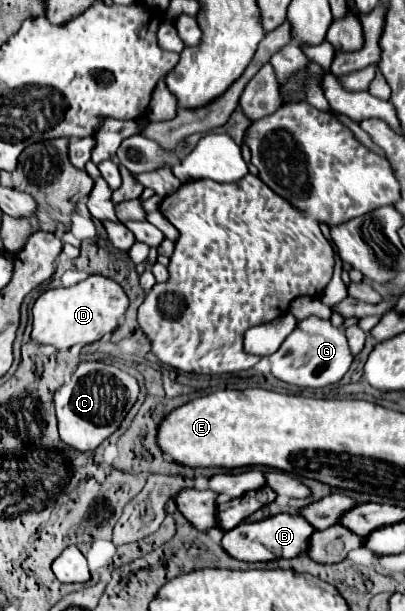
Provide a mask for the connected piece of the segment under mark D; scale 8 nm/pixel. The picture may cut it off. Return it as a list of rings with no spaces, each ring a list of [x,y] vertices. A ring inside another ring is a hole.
[[[89,276],[71,288],[51,288],[33,304],[31,340],[37,344],[55,346],[57,350],[65,350],[75,344],[97,342],[107,332],[115,330],[119,318],[125,316],[127,306],[129,300],[123,288],[105,276]]]

